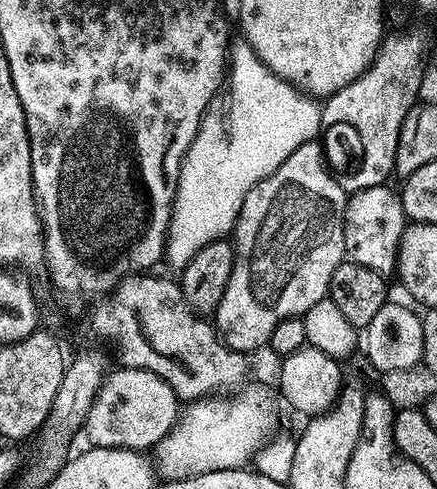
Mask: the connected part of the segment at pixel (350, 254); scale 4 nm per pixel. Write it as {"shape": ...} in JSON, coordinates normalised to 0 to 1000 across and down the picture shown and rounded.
{"shape":[[[895,380],[849,382],[796,399],[796,425],[787,429],[787,519],[819,542],[838,542],[838,550],[856,550],[856,558],[881,566],[908,552],[915,495],[924,485],[929,442],[913,397],[895,391]]]}

